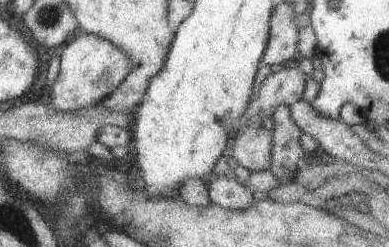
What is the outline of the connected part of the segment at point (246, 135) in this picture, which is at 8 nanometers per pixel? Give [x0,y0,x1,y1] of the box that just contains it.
[232,124,272,172]

